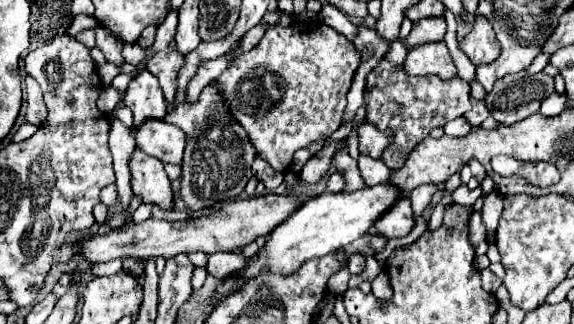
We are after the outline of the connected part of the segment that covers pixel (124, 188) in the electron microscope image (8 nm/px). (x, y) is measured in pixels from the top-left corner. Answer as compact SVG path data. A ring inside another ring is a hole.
M111 116L111 134L109 134L109 146L113 152L113 162L115 162L115 174L117 174L117 188L119 188L119 198L123 202L123 208L127 208L129 198L133 198L131 192L131 174L129 174L129 166L127 166L127 158L131 156L131 152L135 150L135 138L133 134L129 134L127 126L123 122L119 122L117 118Z

